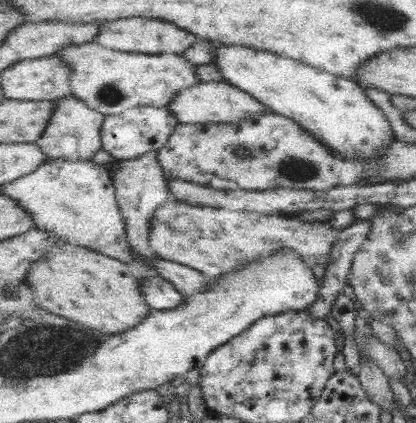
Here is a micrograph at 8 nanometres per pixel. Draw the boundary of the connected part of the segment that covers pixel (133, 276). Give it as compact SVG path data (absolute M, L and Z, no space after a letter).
M57 244L45 258L37 260L26 276L37 290L37 302L57 316L77 320L100 333L117 334L135 328L151 314L136 269L125 261L81 246Z

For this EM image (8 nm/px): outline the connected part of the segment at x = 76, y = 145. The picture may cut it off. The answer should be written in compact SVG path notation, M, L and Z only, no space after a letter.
M74 95L59 98L57 109L49 119L44 135L36 142L41 145L48 157L75 161L93 160L93 156L103 148L101 128L104 126L106 115L96 109L89 108L88 104Z

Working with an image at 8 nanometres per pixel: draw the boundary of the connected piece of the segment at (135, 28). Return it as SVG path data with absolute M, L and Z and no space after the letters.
M132 17L101 23L101 32L96 43L105 48L116 49L123 52L135 53L185 53L199 38L179 27L175 23L161 19Z

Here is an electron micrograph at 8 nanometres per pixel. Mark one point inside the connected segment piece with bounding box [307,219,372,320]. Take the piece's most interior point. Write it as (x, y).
(336, 277)

